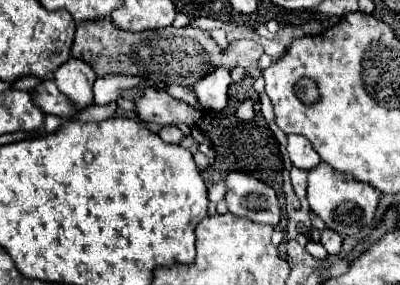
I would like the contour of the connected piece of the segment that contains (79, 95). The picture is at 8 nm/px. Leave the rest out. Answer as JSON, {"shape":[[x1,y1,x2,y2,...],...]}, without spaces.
{"shape":[[68,59,66,65,56,69,54,83,56,87,70,97,78,107,92,105,92,83,96,81,96,75,88,63,82,63,80,59]]}

